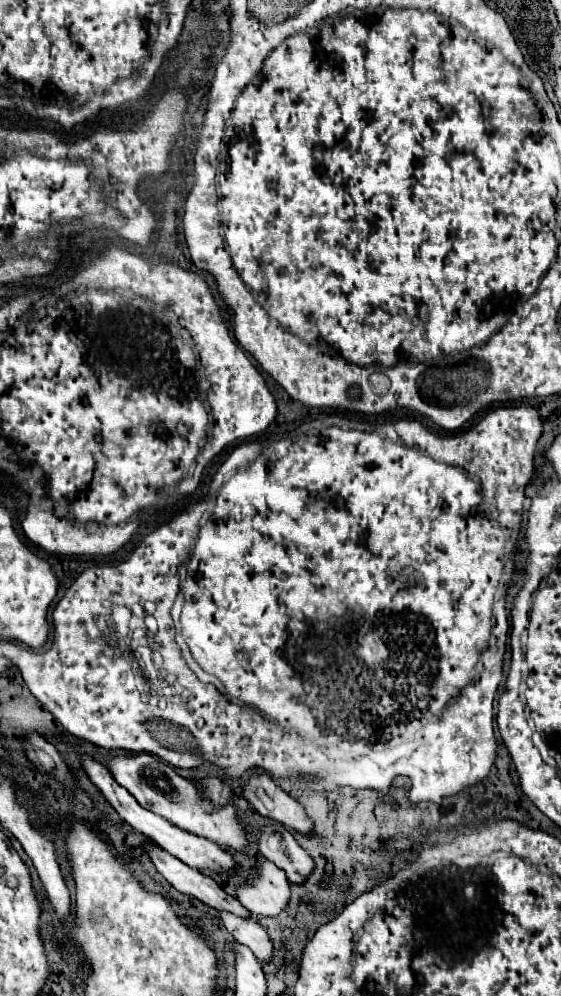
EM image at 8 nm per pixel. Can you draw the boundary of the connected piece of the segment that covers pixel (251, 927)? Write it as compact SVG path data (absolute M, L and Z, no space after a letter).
M220 911L220 919L222 919L224 927L230 931L230 935L234 939L238 939L238 943L252 949L252 953L258 957L258 961L270 959L272 941L256 917L242 919L238 915L228 915L228 911Z

